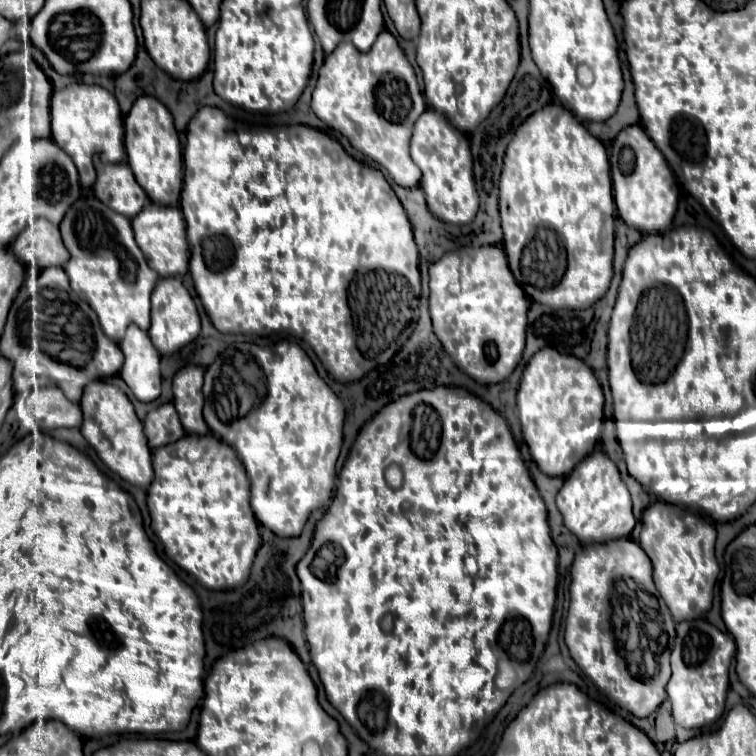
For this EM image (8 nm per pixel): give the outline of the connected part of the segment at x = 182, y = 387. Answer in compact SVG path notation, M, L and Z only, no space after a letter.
M187 365L173 377L173 403L187 433L205 435L209 427L203 419L203 369L201 365Z

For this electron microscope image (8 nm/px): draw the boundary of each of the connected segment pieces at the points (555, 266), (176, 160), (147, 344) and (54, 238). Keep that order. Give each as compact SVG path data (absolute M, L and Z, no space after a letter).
M549 103L535 111L519 125L513 141L509 141L499 183L499 211L505 233L503 249L517 283L531 299L553 309L585 309L605 295L613 277L611 261L615 233L609 157L603 143L563 105Z
M141 95L125 117L125 151L135 179L157 205L177 205L183 187L183 153L169 109L155 97Z
M129 325L125 337L119 343L125 363L121 367L121 377L139 401L153 401L161 393L161 371L159 353L153 349L147 331Z
M43 217L25 225L25 229L13 241L11 251L23 265L37 265L41 269L61 267L69 259L69 251L65 249L59 227Z

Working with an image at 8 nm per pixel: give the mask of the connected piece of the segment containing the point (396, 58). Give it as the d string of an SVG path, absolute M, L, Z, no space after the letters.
M387 29L379 33L369 53L341 43L325 57L313 89L311 109L327 127L347 135L355 149L387 169L395 183L403 187L415 187L419 183L421 169L409 155L409 137L413 121L425 111L425 99L405 51Z

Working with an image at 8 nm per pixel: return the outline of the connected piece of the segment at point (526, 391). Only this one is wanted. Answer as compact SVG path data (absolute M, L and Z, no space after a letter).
M539 349L539 351L531 357L531 361L527 363L527 367L525 367L525 371L523 371L523 379L521 379L521 385L519 385L519 389L517 389L516 405L523 440L528 446L529 451L531 451L531 457L535 459L535 463L539 465L539 469L541 469L545 475L563 475L563 477L565 477L585 455L589 455L589 453L595 449L595 445L600 441L596 432L593 433L593 437L585 433L583 423L589 421L589 419L596 419L595 417L603 417L603 389L601 389L601 385L599 385L599 381L597 381L597 377L595 377L593 369L589 369L589 365L585 365L585 361L581 361L579 357L573 357L573 355L569 355L569 353L559 353L557 349Z

